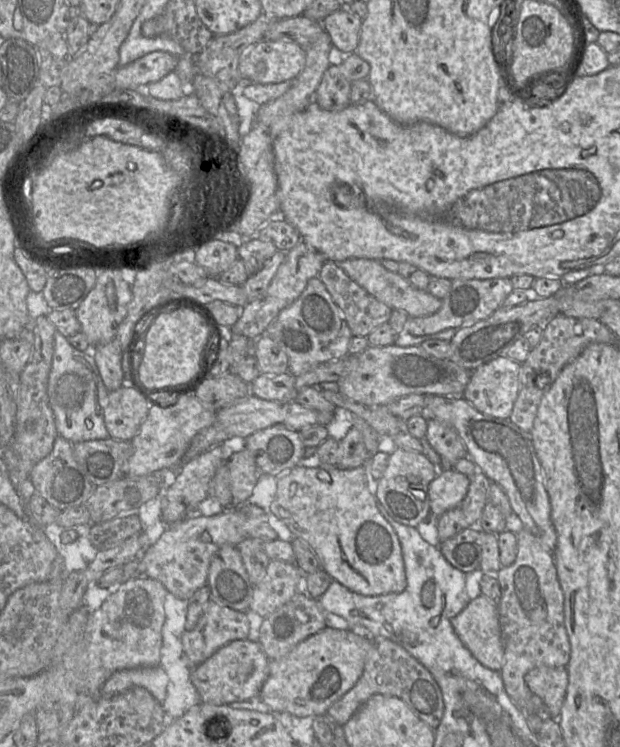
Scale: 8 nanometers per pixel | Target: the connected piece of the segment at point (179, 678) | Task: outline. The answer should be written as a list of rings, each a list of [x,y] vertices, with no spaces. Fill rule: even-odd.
[[[170,592],[166,593],[164,600],[165,621],[161,631],[162,645],[160,649],[160,662],[158,664],[164,669],[168,676],[166,697],[162,704],[164,711],[163,729],[181,717],[192,706],[201,703],[200,696],[190,679],[192,668],[189,666],[181,639],[185,631],[187,606],[188,600],[177,598]]]

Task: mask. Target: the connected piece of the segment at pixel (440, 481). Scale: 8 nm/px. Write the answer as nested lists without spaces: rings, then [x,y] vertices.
[[[454,469],[440,470],[429,485],[430,512],[440,517],[446,511],[460,507],[470,484],[470,477]]]

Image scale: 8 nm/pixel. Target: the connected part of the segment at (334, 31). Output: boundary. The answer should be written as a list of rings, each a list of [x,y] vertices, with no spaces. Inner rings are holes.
[[[342,7],[326,16],[321,23],[334,48],[347,54],[356,51],[362,24],[359,17]]]

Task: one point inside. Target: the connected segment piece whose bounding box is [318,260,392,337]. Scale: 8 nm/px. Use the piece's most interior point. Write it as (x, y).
(363, 312)

